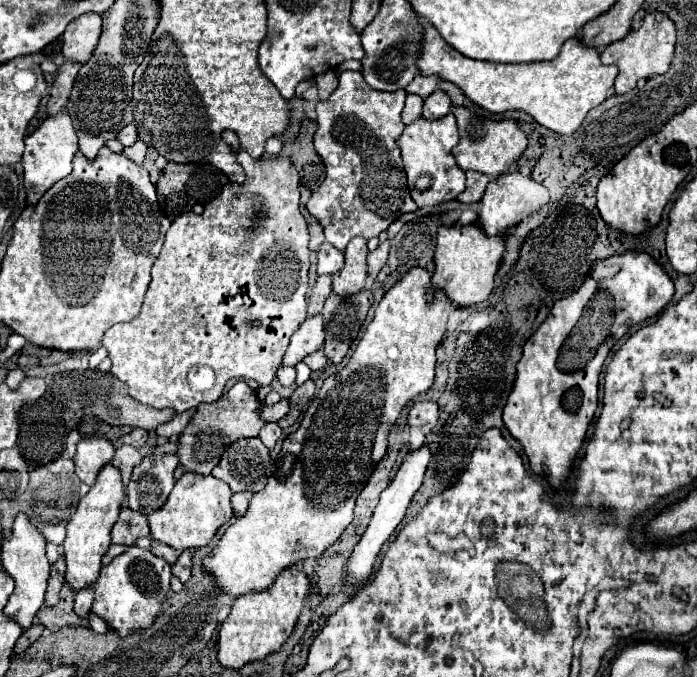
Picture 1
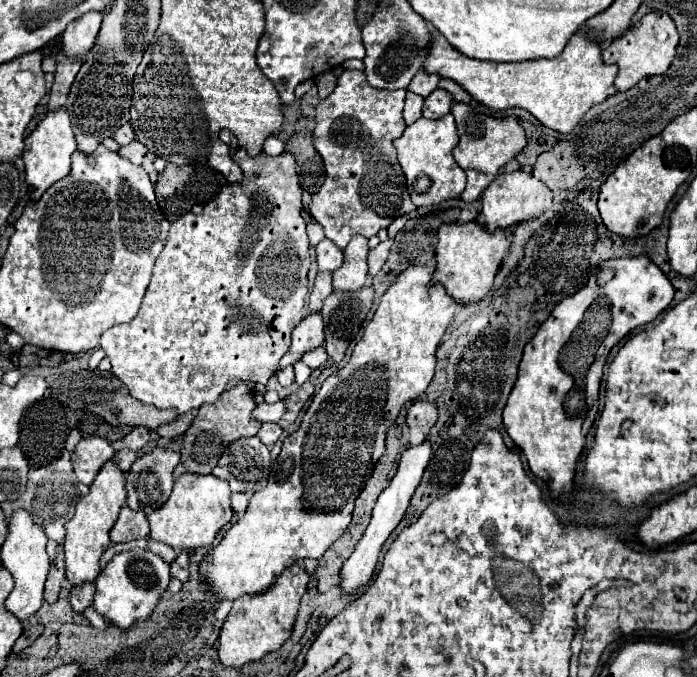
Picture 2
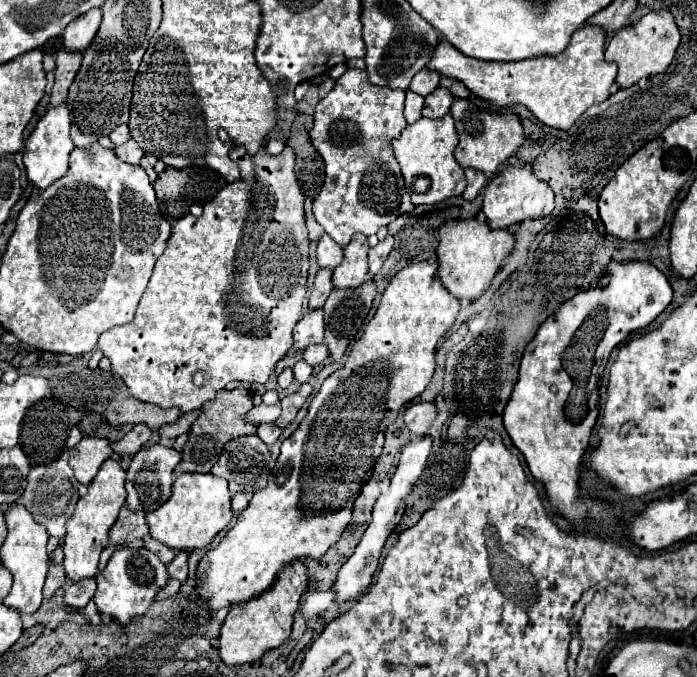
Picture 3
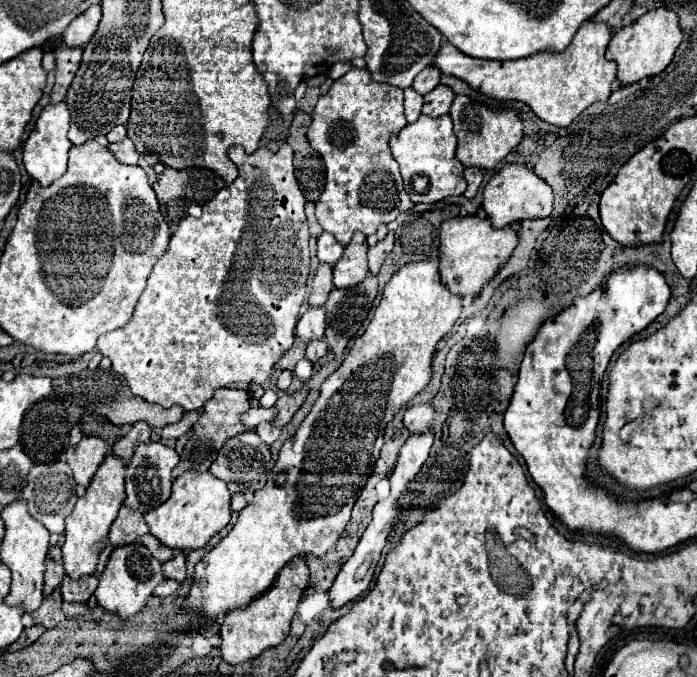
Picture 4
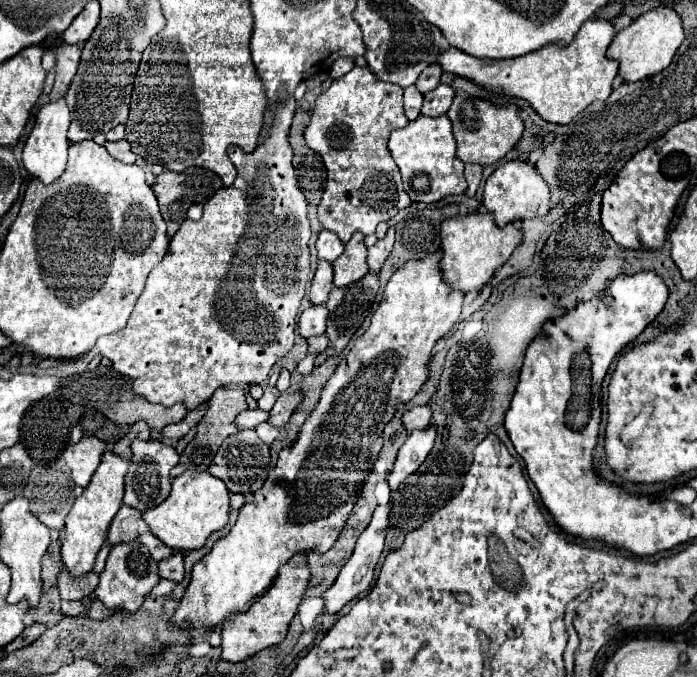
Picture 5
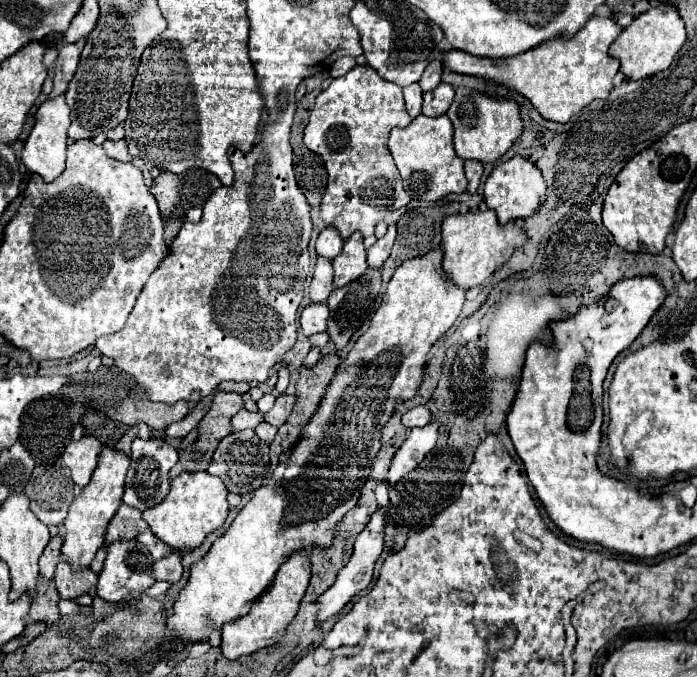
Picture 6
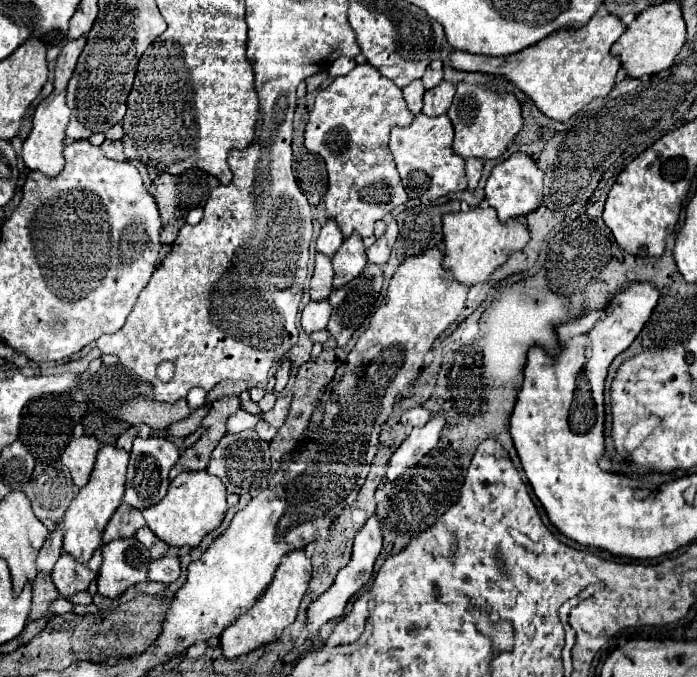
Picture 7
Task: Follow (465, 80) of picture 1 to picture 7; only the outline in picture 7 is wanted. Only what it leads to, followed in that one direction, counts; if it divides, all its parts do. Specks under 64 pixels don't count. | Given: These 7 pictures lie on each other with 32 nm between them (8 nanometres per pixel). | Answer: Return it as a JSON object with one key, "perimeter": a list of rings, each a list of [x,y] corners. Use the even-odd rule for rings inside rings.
{"perimeter":[[[594,14],[590,22],[578,30],[560,30],[544,42],[518,52],[516,56],[472,56],[468,52],[454,50],[450,54],[450,66],[460,72],[482,72],[498,76],[522,90],[538,110],[558,122],[568,122],[572,114],[582,110],[594,98],[606,98],[614,88],[614,78],[620,70],[620,60],[610,54],[610,46],[626,30],[626,26],[614,16]]]}

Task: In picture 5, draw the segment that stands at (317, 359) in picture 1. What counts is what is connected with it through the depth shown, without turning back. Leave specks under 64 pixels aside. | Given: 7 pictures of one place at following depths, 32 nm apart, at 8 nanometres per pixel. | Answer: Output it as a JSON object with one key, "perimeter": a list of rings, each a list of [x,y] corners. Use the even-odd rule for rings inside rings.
{"perimeter":[[[318,336],[308,340],[308,354],[322,354],[328,348],[328,338],[326,336]]]}

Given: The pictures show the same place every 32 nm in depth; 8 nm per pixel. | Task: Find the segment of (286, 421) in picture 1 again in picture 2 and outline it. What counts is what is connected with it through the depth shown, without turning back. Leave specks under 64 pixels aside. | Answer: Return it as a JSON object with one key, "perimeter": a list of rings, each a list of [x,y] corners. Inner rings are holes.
{"perimeter":[[[304,382],[295,393],[285,398],[288,404],[288,412],[281,418],[281,427],[286,428],[296,420],[300,408],[304,408],[304,404],[312,398],[314,394],[314,384],[312,382]]]}

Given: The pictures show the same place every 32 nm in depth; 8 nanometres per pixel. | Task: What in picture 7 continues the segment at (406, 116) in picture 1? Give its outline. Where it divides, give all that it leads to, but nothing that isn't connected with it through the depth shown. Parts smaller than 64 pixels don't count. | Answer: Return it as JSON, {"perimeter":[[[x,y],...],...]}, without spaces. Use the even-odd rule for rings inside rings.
{"perimeter":[[[414,80],[412,84],[408,84],[404,90],[404,100],[406,100],[406,106],[408,110],[416,116],[422,112],[422,94],[424,94],[424,86],[420,80]]]}

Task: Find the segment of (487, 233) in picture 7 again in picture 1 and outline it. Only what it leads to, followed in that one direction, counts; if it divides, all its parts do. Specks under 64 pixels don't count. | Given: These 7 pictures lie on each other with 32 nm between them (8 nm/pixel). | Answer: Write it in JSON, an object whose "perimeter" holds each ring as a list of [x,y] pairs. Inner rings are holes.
{"perimeter":[[[470,224],[466,228],[442,226],[436,236],[434,274],[432,274],[430,292],[436,294],[438,290],[444,290],[448,300],[460,308],[484,302],[494,288],[494,276],[498,272],[502,254],[504,254],[502,236],[490,238],[476,224]]]}

